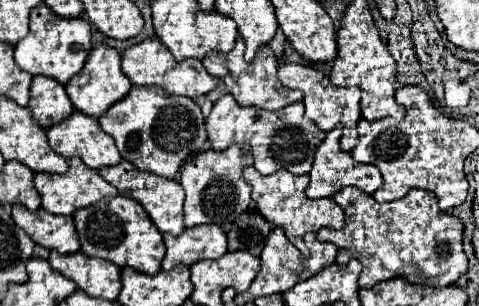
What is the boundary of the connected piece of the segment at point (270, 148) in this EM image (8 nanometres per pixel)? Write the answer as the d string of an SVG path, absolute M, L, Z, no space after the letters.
M225 94L215 102L207 118L207 134L209 134L211 148L217 152L225 150L233 142L251 144L255 156L255 168L265 176L277 172L279 168L285 168L291 174L309 174L315 150L325 138L325 132L319 130L315 122L311 122L305 116L303 102L295 102L281 110L269 112L251 106L249 108L239 106L231 94Z

